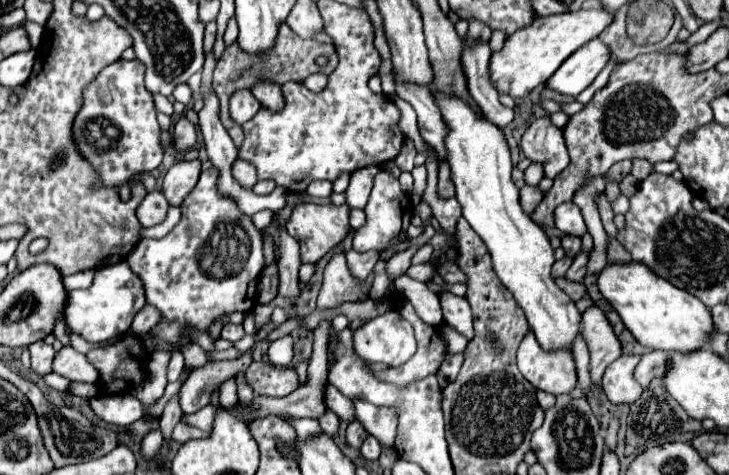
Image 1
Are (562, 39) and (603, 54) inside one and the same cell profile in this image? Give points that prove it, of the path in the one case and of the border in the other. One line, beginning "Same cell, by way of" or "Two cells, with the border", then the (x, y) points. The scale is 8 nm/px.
Two cells, with the border (551, 77), (566, 62), (569, 55), (574, 54), (575, 51), (586, 46), (593, 39), (598, 38)

